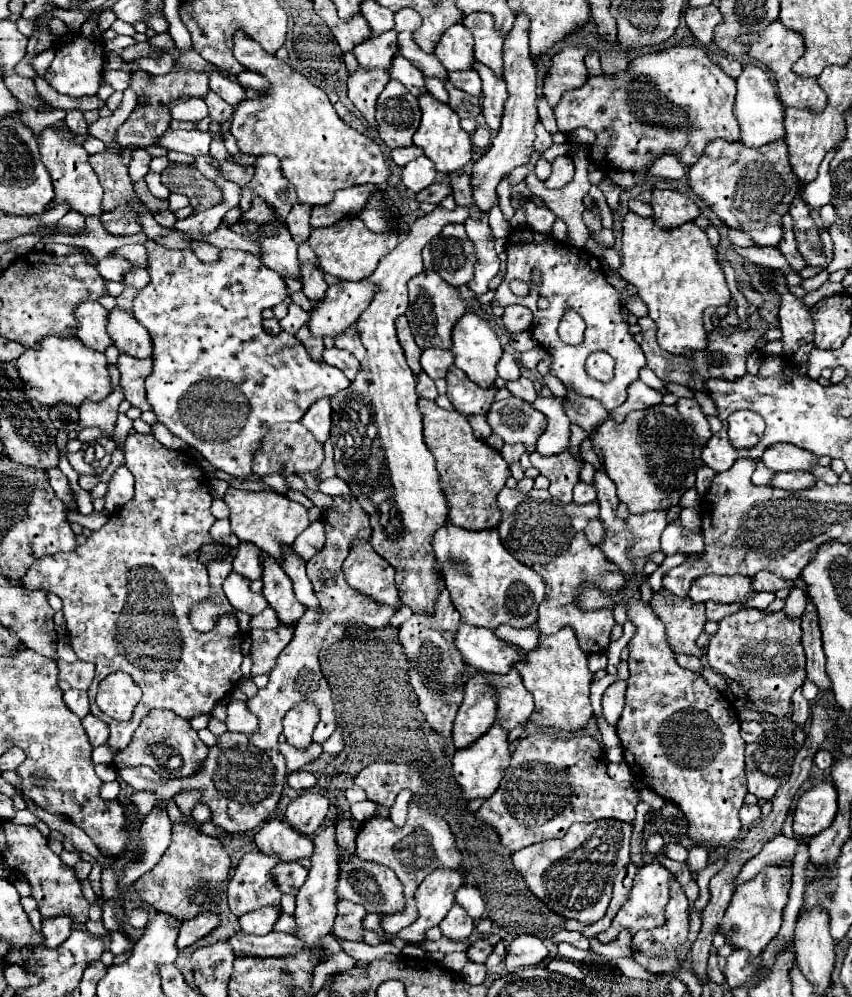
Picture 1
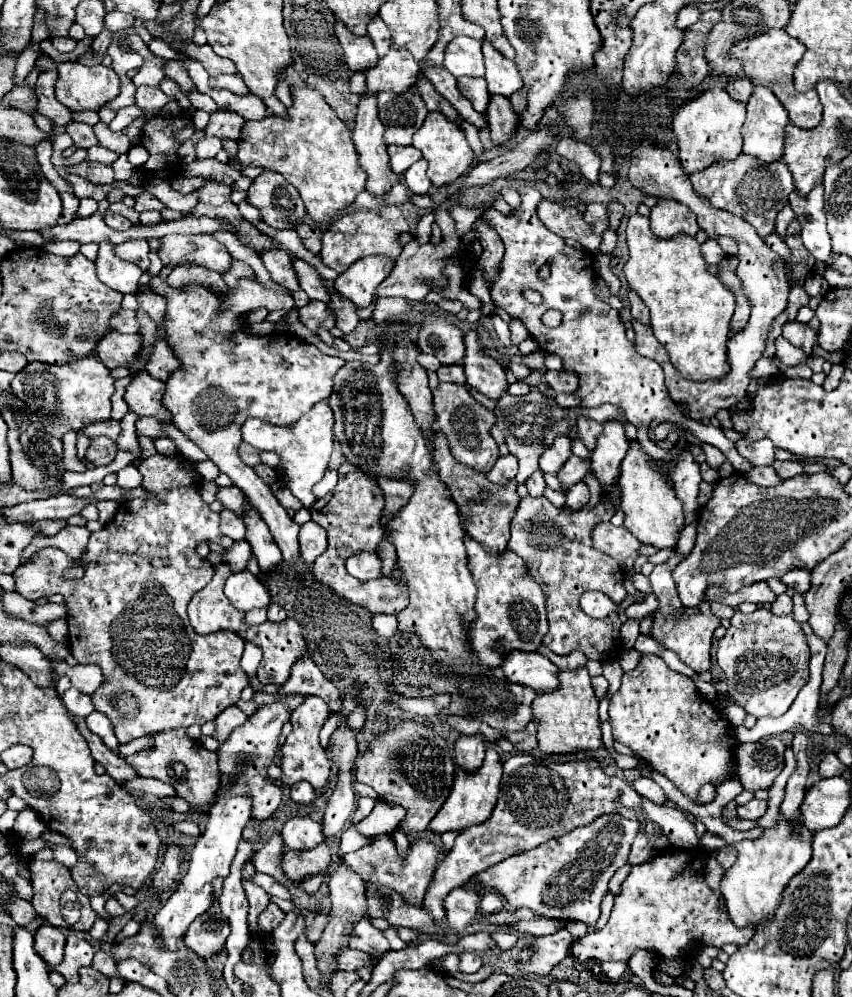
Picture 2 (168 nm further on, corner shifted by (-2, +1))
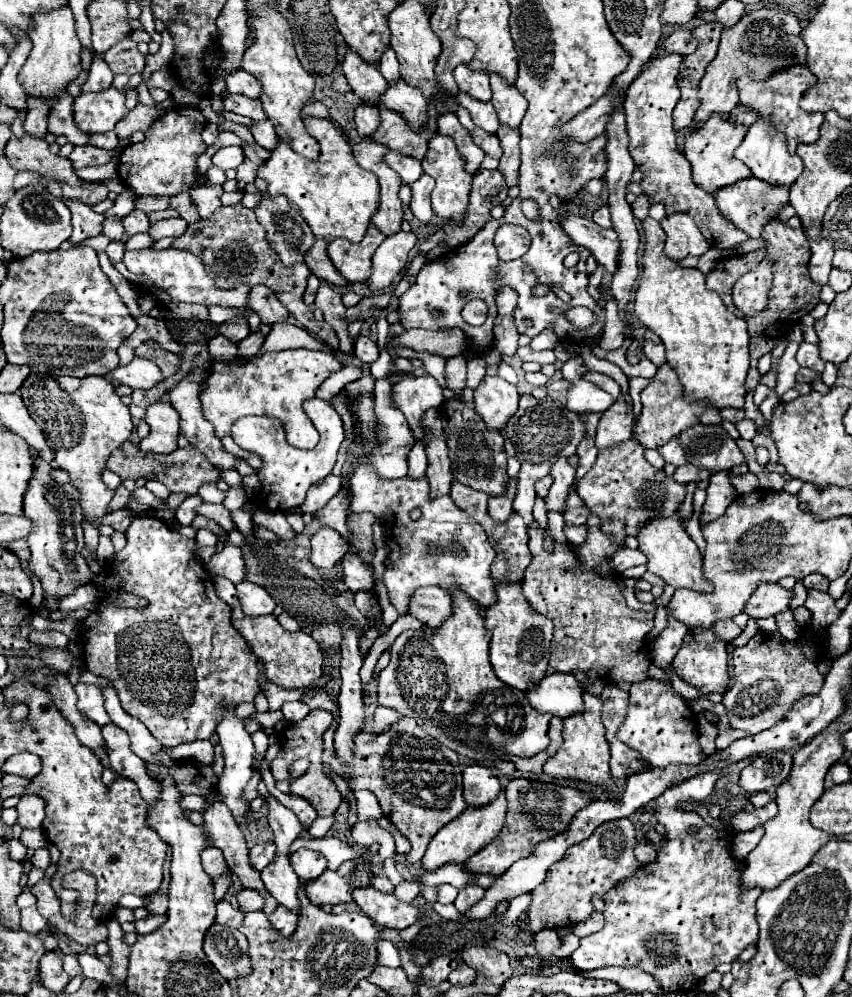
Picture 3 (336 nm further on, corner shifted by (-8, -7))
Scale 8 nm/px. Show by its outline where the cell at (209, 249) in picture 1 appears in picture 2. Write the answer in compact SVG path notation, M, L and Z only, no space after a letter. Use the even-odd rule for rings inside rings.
M234 260L232 266L230 266L230 270L226 270L226 274L222 274L222 278L224 278L224 282L226 282L228 286L234 286L238 278L244 278L244 276L250 278L252 274L254 274L254 272L252 272L252 268L250 268L248 264L244 264L244 262L240 262L240 260Z

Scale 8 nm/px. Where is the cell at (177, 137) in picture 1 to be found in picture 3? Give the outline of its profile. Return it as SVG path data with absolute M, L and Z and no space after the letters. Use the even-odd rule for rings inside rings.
M226 146L226 148L220 148L212 156L212 164L216 164L222 170L238 168L242 162L244 162L244 150L242 150L242 146Z

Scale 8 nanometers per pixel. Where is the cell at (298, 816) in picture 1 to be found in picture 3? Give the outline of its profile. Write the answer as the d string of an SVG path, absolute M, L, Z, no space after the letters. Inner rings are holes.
M306 848L294 852L290 856L290 864L292 864L294 872L298 874L300 882L312 882L312 880L316 880L324 872L324 868L328 868L326 866L326 858L322 854L306 850Z

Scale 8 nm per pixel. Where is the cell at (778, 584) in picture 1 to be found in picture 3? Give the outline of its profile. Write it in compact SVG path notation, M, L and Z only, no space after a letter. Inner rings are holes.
M808 574L802 582L804 582L806 588L814 588L814 590L820 590L820 592L826 592L828 590L828 584L830 584L830 580L826 580L820 574Z

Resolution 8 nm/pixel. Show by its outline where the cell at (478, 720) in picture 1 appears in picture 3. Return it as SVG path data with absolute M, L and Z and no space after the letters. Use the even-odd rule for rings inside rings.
M472 764L464 768L462 778L464 778L464 802L468 808L480 808L490 804L502 790L500 780L486 766Z

